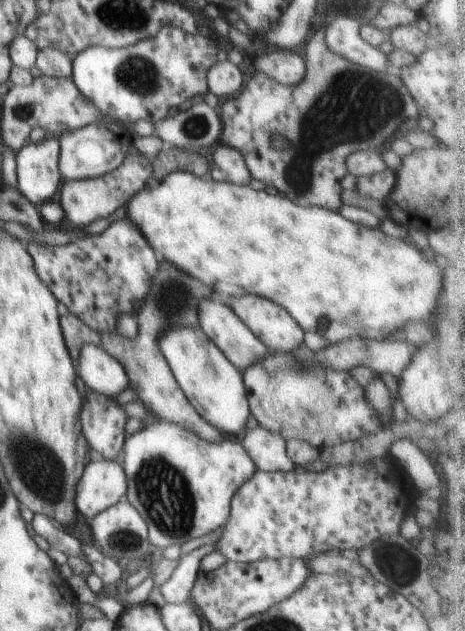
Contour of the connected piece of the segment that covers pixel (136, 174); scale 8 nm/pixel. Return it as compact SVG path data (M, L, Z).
M132 150L120 164L120 167L113 169L112 173L107 173L102 177L94 177L94 179L65 180L60 189L59 202L65 212L65 217L60 222L60 227L56 233L64 232L76 235L79 233L79 229L84 229L100 217L108 217L112 214L119 216L124 203L128 203L130 197L134 197L140 189L149 183L152 174L152 160L148 156Z

